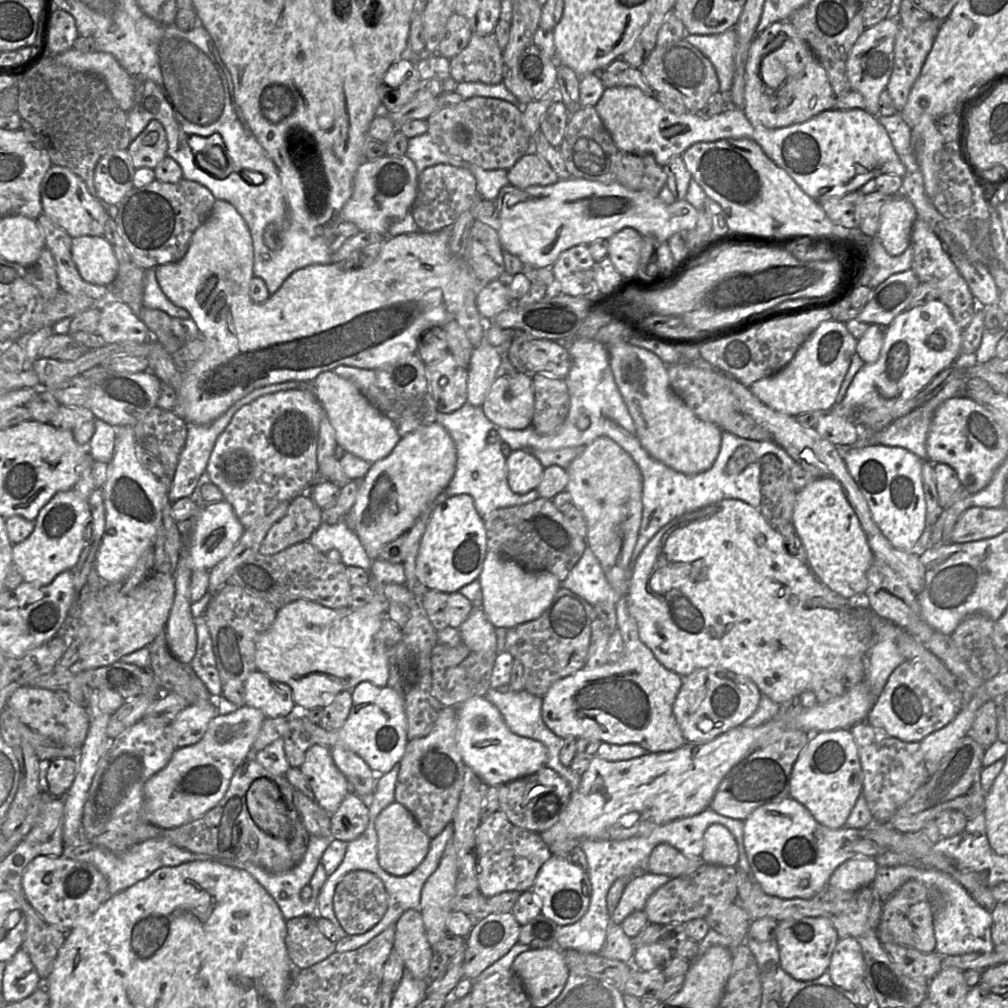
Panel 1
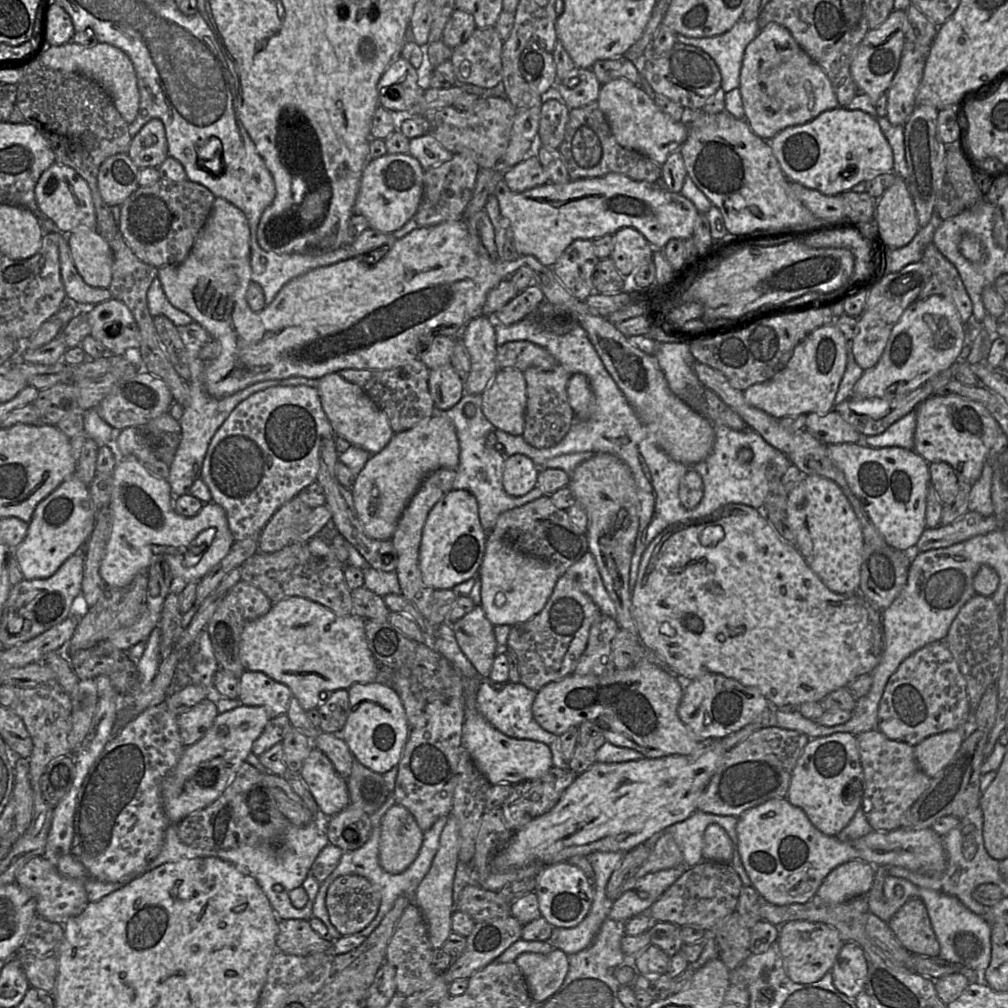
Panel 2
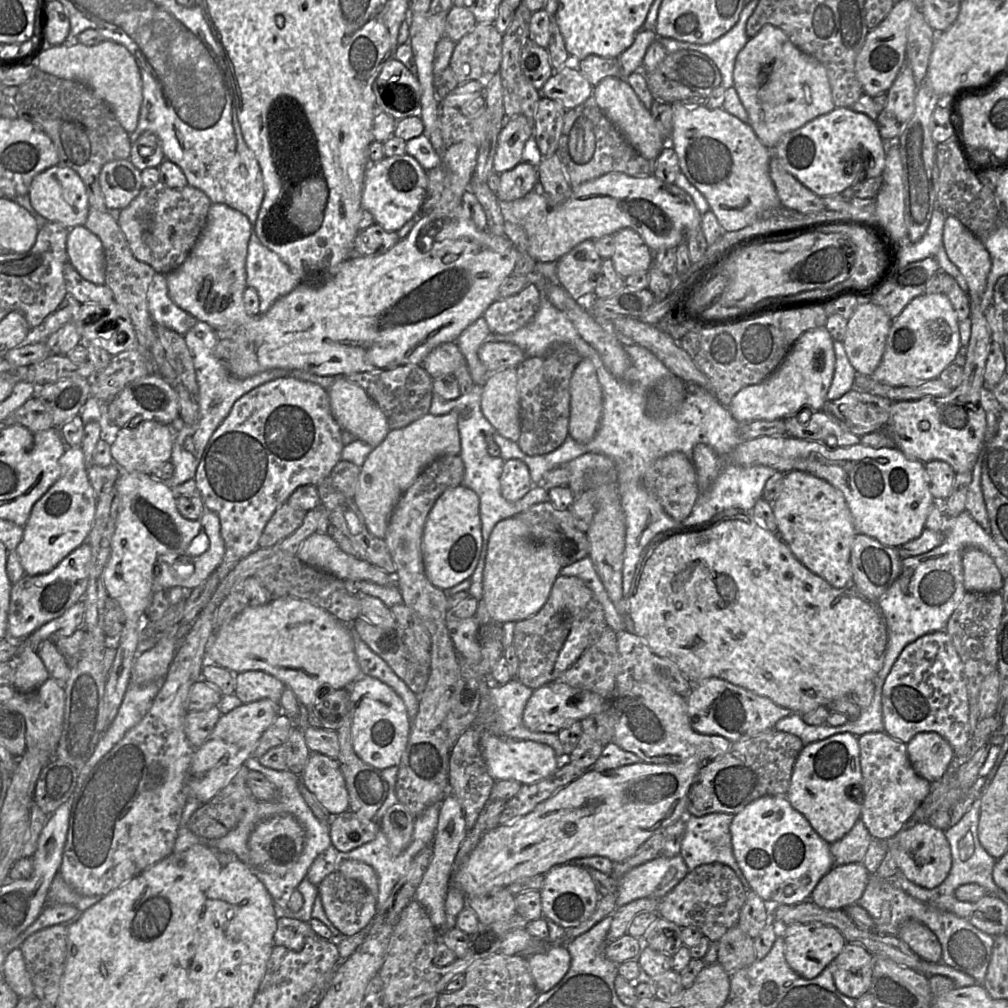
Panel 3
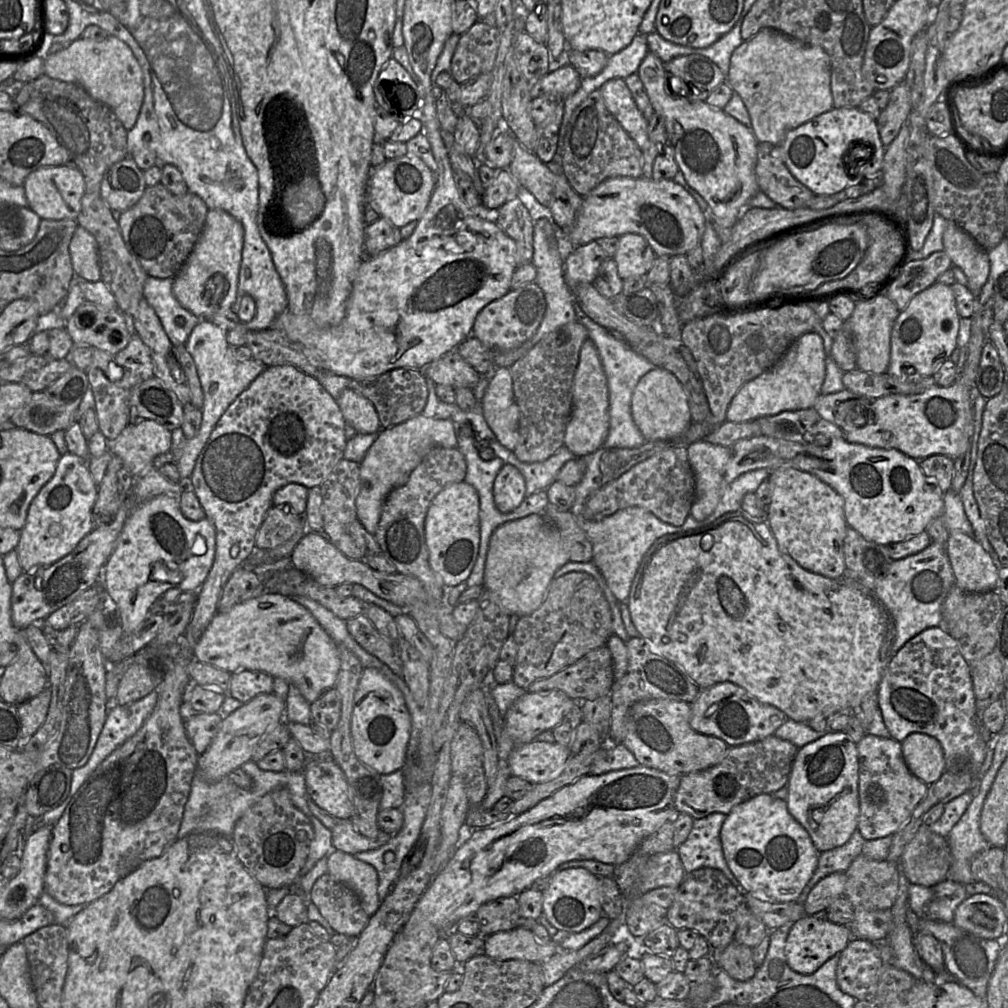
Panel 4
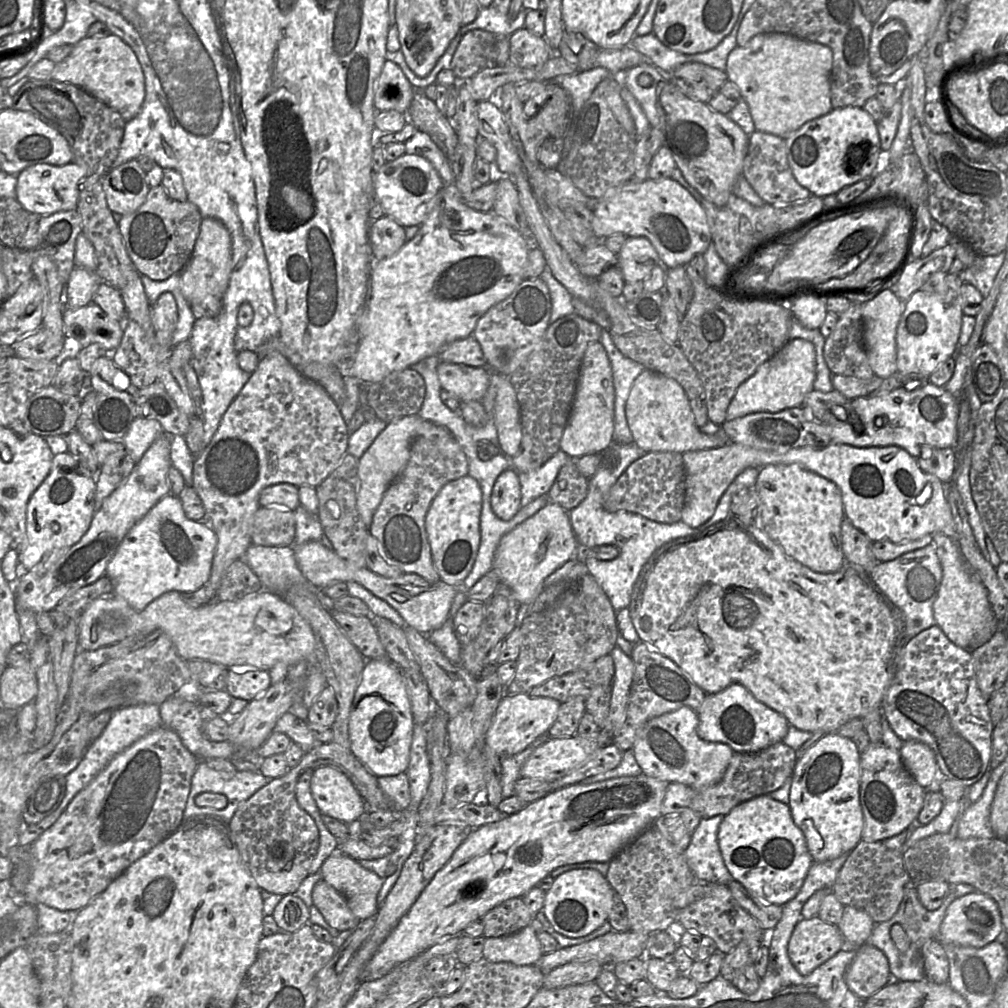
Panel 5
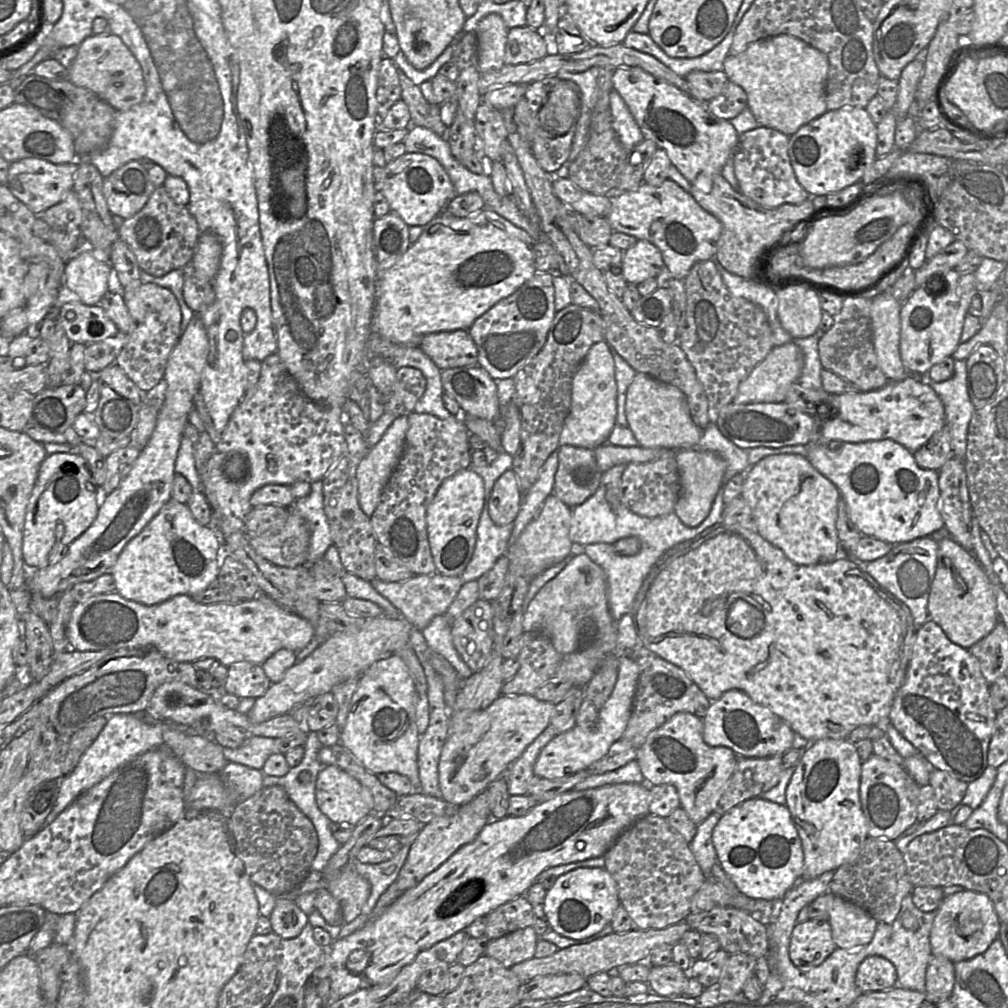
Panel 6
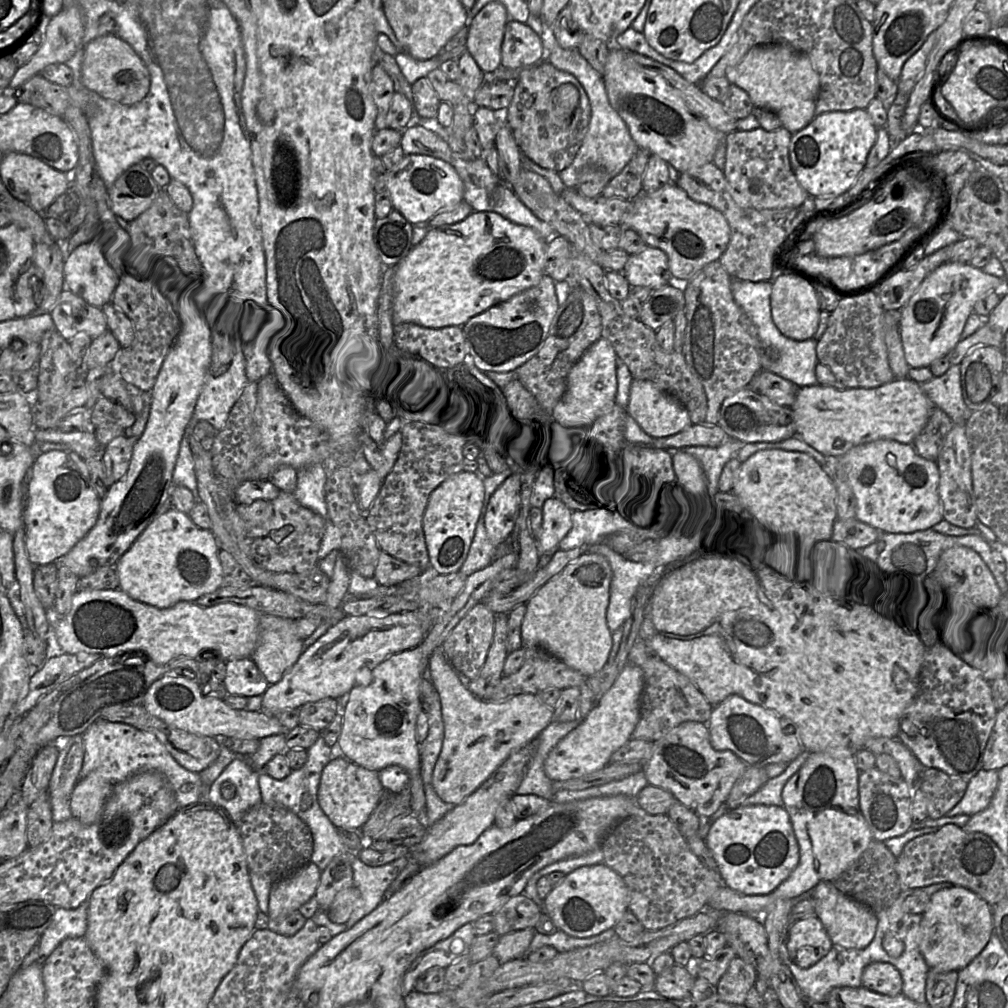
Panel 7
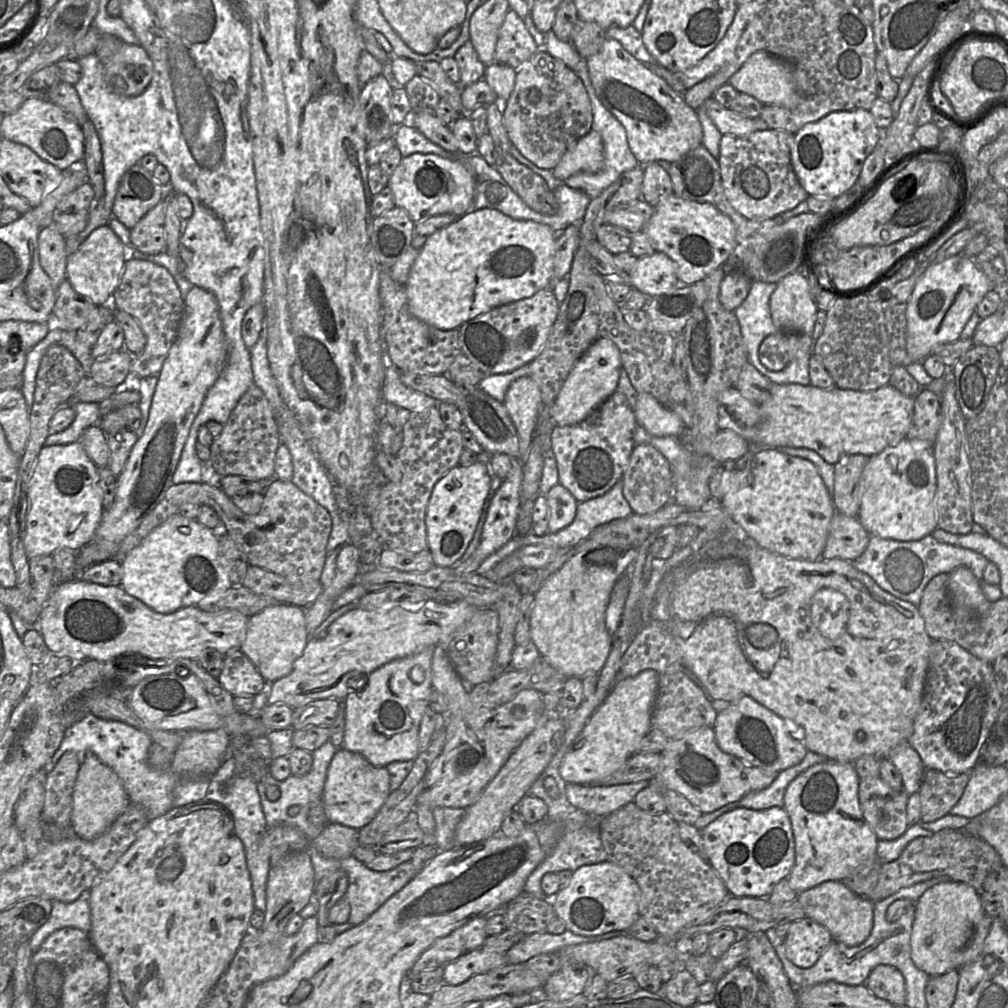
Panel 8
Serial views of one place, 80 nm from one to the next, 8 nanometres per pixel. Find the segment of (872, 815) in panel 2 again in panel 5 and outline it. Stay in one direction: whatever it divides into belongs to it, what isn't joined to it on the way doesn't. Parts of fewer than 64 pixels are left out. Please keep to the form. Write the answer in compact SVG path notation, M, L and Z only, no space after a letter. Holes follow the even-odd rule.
M871 743L860 754L860 805L864 826L862 840L884 841L917 824L926 789L921 787L904 766L900 751L883 743Z

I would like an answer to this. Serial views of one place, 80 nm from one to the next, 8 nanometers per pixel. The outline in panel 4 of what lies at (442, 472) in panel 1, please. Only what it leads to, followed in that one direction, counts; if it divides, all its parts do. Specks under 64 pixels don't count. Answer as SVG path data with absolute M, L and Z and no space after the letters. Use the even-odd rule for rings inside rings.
M418 414L395 426L381 429L359 463L359 488L356 495L357 519L372 535L375 534L387 495L403 486L411 472L434 447L456 448L457 439L450 420L433 419Z

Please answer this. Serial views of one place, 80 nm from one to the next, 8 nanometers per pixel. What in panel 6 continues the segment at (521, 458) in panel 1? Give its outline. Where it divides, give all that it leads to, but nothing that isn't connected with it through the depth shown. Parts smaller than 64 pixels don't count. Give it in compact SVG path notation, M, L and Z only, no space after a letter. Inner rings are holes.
M512 468L496 480L490 495L488 509L492 521L499 526L514 523L521 507L518 478Z

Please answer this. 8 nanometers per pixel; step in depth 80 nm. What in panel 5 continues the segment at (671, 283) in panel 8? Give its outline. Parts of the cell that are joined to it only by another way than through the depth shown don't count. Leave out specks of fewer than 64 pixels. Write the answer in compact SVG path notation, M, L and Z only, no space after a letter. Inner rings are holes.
M643 236L627 237L617 254L625 282L643 281L657 265L662 265L653 244Z

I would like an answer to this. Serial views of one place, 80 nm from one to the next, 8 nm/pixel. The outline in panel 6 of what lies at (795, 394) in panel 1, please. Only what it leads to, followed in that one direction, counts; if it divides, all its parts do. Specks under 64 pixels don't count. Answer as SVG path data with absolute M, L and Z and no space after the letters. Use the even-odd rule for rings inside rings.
M790 342L775 346L740 383L733 402L736 404L784 402L790 386L799 380L803 367L804 354L798 345Z

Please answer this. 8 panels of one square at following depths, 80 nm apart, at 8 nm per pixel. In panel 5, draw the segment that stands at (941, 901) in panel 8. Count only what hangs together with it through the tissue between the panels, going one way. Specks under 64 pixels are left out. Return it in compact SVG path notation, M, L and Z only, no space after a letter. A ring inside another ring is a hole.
M973 892L956 898L947 908L937 940L941 944L954 943L961 946L981 948L1001 939L1004 927L995 900L982 892Z

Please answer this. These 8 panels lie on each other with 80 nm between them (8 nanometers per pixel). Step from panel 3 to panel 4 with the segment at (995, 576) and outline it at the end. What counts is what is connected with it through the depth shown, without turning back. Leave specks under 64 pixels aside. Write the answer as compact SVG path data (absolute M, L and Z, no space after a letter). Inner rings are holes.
M950 531L947 554L955 576L955 586L964 592L995 590L999 570L990 555L973 537Z

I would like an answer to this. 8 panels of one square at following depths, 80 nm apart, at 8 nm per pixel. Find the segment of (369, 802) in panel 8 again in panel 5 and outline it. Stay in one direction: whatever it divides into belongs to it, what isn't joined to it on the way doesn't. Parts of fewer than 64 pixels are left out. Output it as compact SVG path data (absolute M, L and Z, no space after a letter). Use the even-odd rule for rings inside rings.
M320 766L313 770L310 790L321 813L346 824L354 825L367 809L350 779L331 766Z

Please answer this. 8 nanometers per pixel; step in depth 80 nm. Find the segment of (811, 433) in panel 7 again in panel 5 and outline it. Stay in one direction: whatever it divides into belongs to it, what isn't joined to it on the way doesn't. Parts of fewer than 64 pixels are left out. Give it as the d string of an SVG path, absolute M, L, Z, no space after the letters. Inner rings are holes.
M932 383L923 385L921 388L907 390L904 387L894 389L873 397L857 397L850 401L851 408L857 415L862 427L854 426L849 421L838 421L832 426L831 442L847 444L854 447L885 447L898 446L906 450L916 459L923 452L934 448L953 448L957 442L957 420L959 414L958 399L944 387Z

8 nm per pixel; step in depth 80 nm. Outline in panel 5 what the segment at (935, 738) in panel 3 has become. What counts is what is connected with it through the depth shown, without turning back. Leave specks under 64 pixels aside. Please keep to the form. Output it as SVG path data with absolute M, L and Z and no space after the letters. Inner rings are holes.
M916 740L904 742L900 749L902 762L915 781L924 789L931 789L940 779L934 751Z

